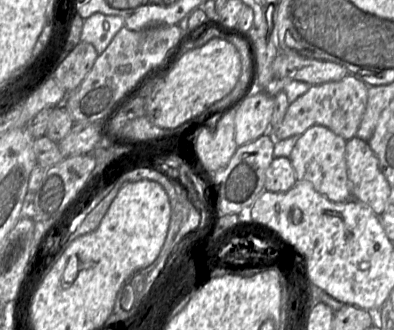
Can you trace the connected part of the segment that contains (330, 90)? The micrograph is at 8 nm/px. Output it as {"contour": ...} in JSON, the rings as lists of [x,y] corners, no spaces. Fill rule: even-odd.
{"contour":[[[348,74],[339,81],[311,85],[309,90],[290,103],[282,123],[271,130],[276,141],[302,135],[313,125],[324,126],[345,140],[356,136],[367,102],[368,86]]]}

